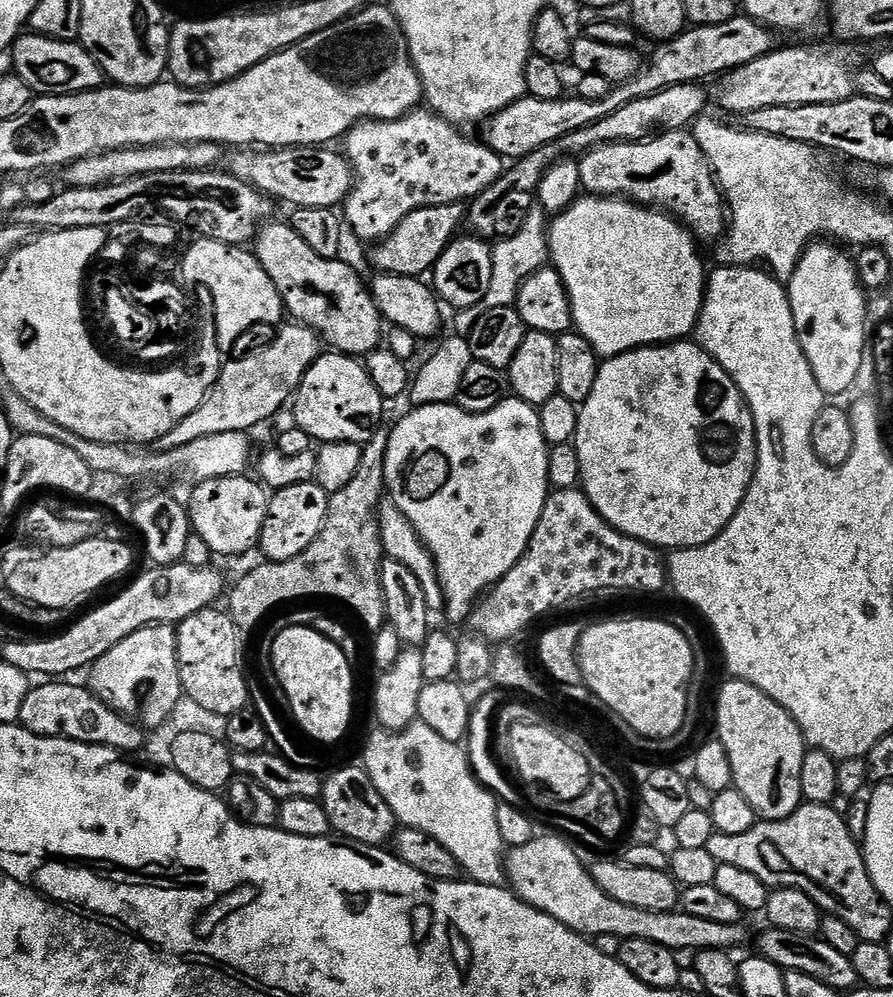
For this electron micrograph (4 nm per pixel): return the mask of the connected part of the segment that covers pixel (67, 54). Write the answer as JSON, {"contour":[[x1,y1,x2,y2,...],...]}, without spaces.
{"contour":[[21,34,16,37,10,49,11,71,36,96,70,96,74,92,95,92,106,84,103,70,79,42,51,40,35,34]]}

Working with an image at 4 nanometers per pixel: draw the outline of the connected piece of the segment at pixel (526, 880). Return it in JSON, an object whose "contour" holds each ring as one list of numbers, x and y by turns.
{"contour":[[536,835,526,846,508,848,504,858,504,874,506,884,521,900,526,901,539,912,550,914,558,922,562,922,571,932,579,932,585,938,595,938,602,934,614,934,621,940,630,938,646,938,646,942,658,942,658,946,666,946,677,954,695,954,703,948,723,948,733,950,744,940,743,923,727,924,726,922,710,922,710,918,694,918,694,914,686,914,679,910,671,912,651,912,638,910,634,906,626,906,622,902,614,902,596,885,589,865,580,861,580,856,560,836]]}

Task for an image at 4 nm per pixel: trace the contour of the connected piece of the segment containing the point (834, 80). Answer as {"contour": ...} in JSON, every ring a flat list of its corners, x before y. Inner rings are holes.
{"contour":[[779,48,719,77,710,88,711,103,742,118,750,110,766,110,766,106,822,106,853,95,854,67,842,49]]}

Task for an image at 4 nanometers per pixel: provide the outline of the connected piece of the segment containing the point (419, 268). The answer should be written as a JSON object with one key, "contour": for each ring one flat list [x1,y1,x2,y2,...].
{"contour":[[463,203,439,204,429,208,419,208,406,214,406,218,398,222,396,229,385,240,379,241,373,247,376,248,372,252,372,264,376,267,375,271,386,276,417,278,431,273,440,255,448,249,453,240,457,239,461,231,460,224,462,228,465,220,466,208]]}

